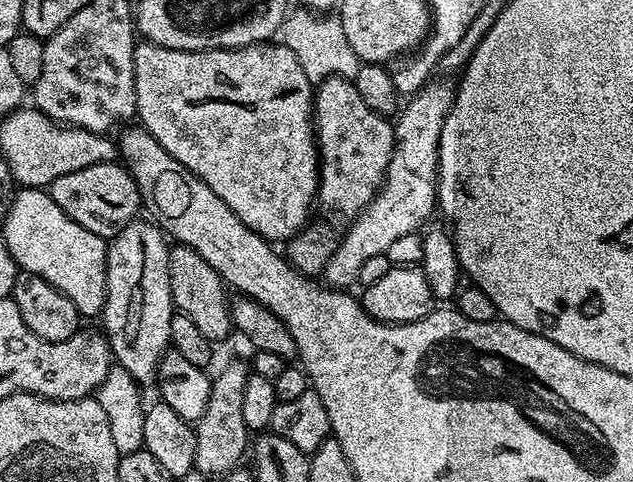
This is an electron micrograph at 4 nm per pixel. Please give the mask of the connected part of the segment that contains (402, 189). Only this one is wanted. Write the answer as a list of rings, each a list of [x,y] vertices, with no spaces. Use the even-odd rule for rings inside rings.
[[[443,78],[432,79],[416,96],[410,97],[407,104],[402,105],[398,113],[399,120],[394,121],[395,125],[395,149],[389,158],[387,173],[383,179],[383,184],[379,187],[379,193],[371,201],[368,208],[350,223],[347,237],[343,241],[338,241],[334,247],[332,257],[329,258],[328,266],[322,272],[322,279],[332,288],[340,290],[350,289],[359,279],[361,266],[365,266],[368,258],[377,258],[384,255],[397,242],[397,238],[402,238],[405,234],[419,232],[428,223],[427,219],[437,208],[437,197],[439,195],[439,143],[441,142],[441,128],[445,126],[445,118],[455,101],[455,88],[447,85]]]

